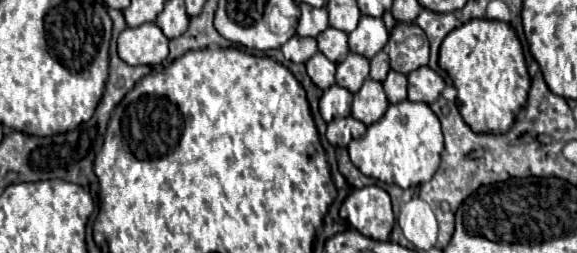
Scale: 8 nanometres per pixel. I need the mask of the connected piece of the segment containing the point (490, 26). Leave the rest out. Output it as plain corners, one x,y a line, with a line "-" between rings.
481,18
451,30
439,50
439,68
453,80
457,108
475,134
505,134
527,102
531,78
521,42
507,22

